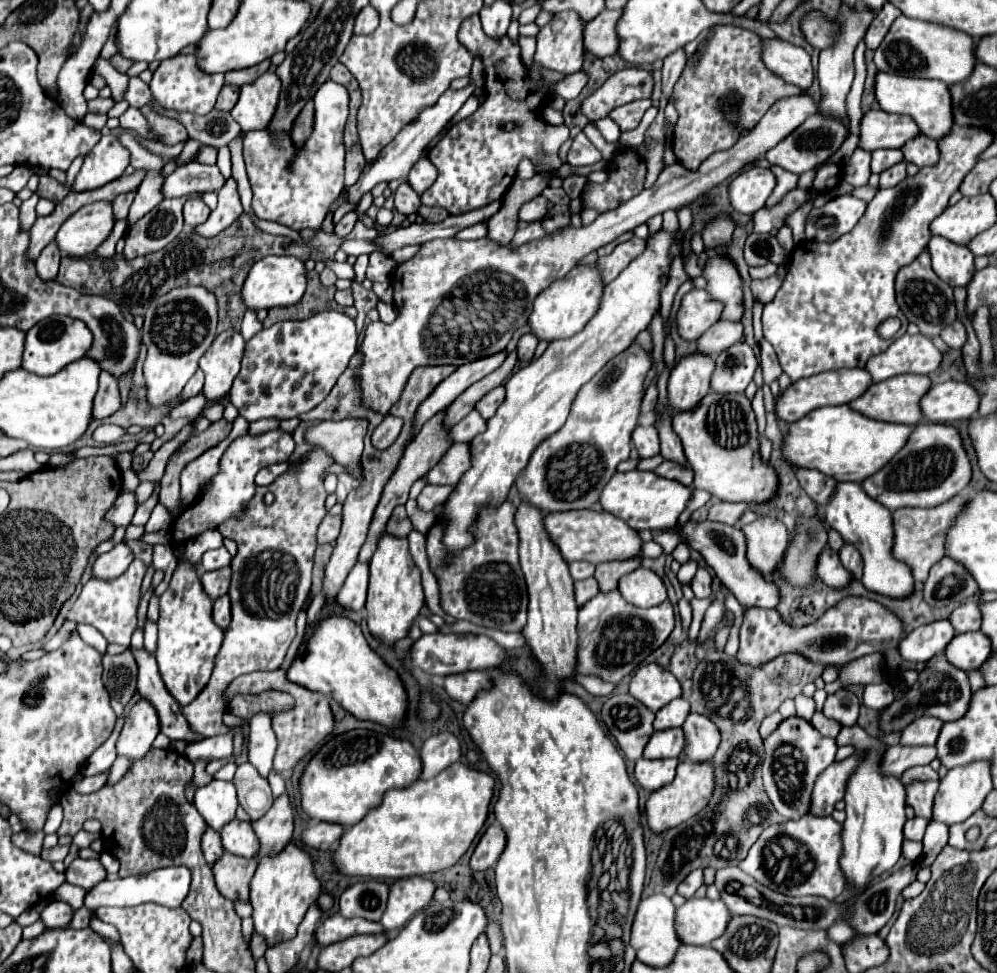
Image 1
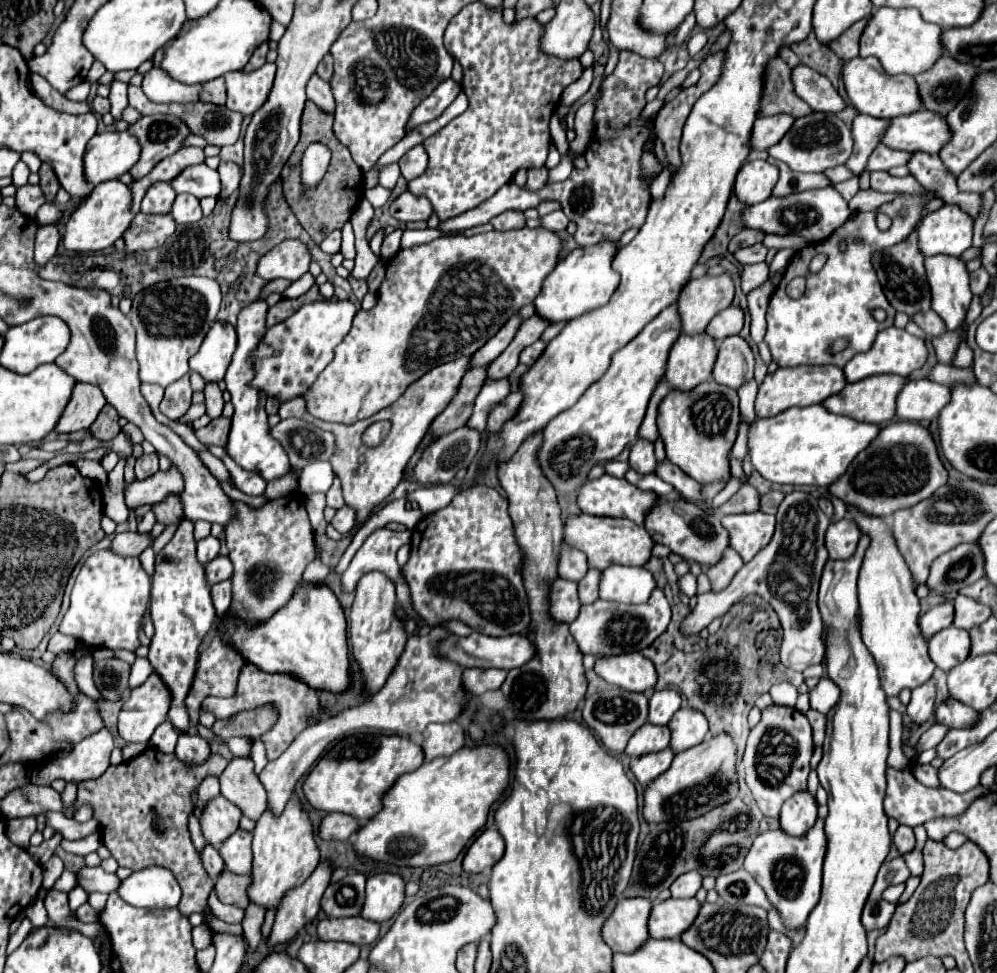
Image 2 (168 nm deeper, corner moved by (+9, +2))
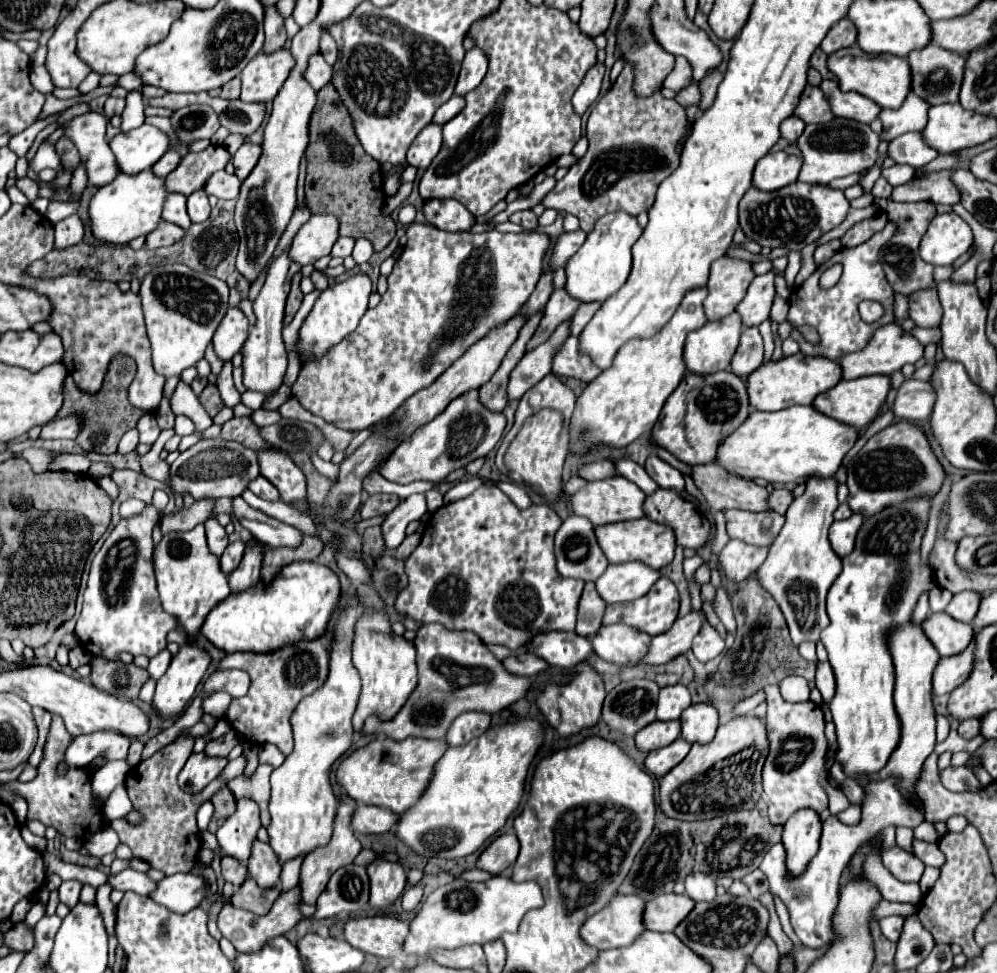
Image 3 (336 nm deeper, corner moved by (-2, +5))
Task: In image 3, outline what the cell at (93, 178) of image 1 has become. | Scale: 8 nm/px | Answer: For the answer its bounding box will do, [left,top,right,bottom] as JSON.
[109,124,169,174]

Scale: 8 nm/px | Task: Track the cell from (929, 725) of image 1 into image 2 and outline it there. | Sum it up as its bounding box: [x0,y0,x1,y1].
[906,679,936,725]

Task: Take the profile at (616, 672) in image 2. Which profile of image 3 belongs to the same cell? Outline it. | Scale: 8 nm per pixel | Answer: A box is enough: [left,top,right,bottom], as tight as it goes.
[591,624,651,666]

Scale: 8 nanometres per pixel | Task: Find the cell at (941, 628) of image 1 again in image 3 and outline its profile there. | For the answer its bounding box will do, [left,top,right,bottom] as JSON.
[945,590,981,622]

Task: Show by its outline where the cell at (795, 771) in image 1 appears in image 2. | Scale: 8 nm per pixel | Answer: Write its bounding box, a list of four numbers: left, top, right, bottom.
[742,705,814,817]

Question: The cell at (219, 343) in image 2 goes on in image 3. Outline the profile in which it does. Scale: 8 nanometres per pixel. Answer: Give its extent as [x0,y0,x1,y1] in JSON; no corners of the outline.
[213,308,249,362]

